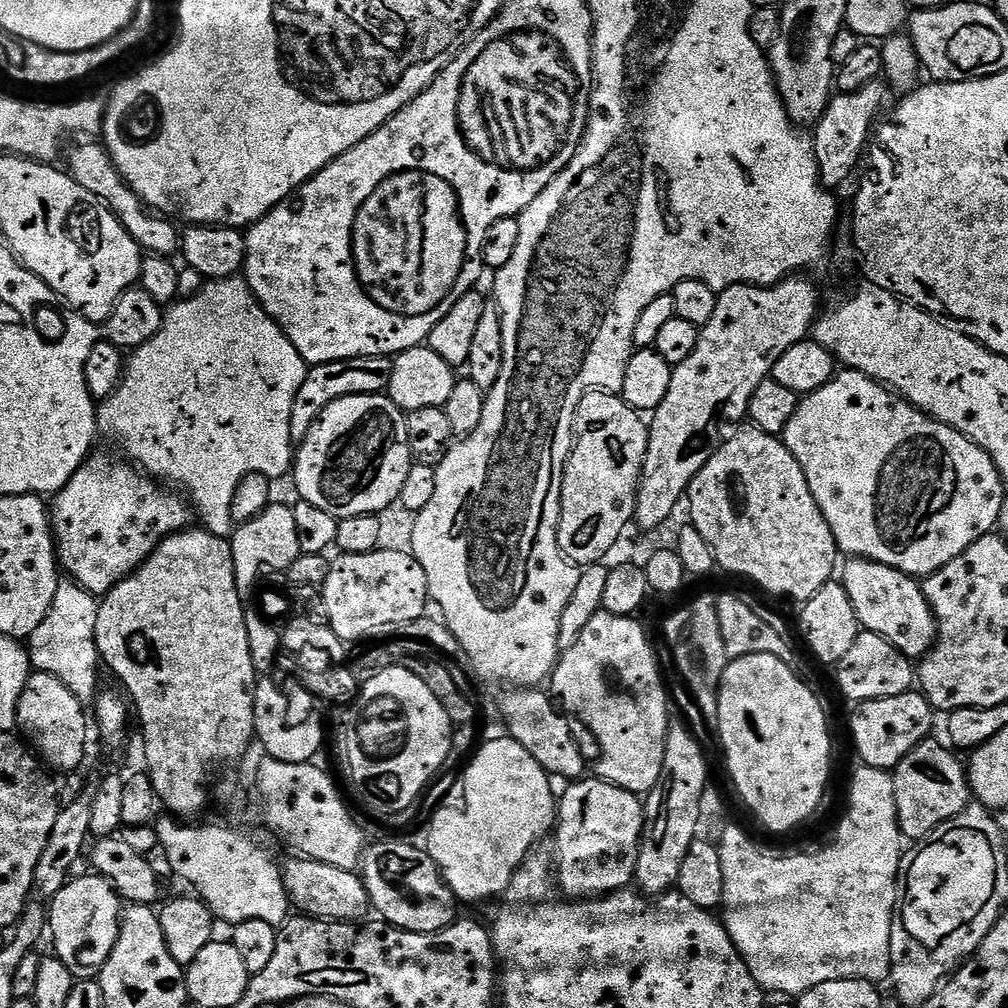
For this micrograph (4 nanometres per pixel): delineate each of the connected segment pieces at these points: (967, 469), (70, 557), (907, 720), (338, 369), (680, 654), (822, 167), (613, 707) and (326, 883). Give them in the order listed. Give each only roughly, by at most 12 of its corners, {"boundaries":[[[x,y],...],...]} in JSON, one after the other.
{"boundaries":[[[861,372],[783,430],[845,557],[927,578],[999,525],[992,455]],[[89,455],[55,493],[59,567],[93,596],[194,512],[139,467]],[[920,690],[865,700],[852,740],[869,768],[894,770],[932,732]],[[393,357],[313,365],[290,414],[293,441],[330,402],[388,389]],[[716,596],[680,608],[664,632],[710,726],[729,659]],[[890,88],[840,92],[814,125],[820,181],[856,172]],[[603,610],[550,692],[600,747],[595,775],[647,794],[670,717],[638,621]],[[299,858],[284,889],[309,918],[360,922],[368,891],[355,871]]]}

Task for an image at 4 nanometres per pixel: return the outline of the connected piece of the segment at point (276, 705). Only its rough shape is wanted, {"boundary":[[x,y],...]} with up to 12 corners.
{"boundary":[[256,681],[255,739],[273,760],[315,761],[321,705],[303,683]]}

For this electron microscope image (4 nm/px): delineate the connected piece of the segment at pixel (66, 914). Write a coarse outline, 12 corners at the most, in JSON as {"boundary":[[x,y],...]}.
{"boundary":[[105,876],[51,897],[50,940],[73,981],[96,980],[120,937]]}

